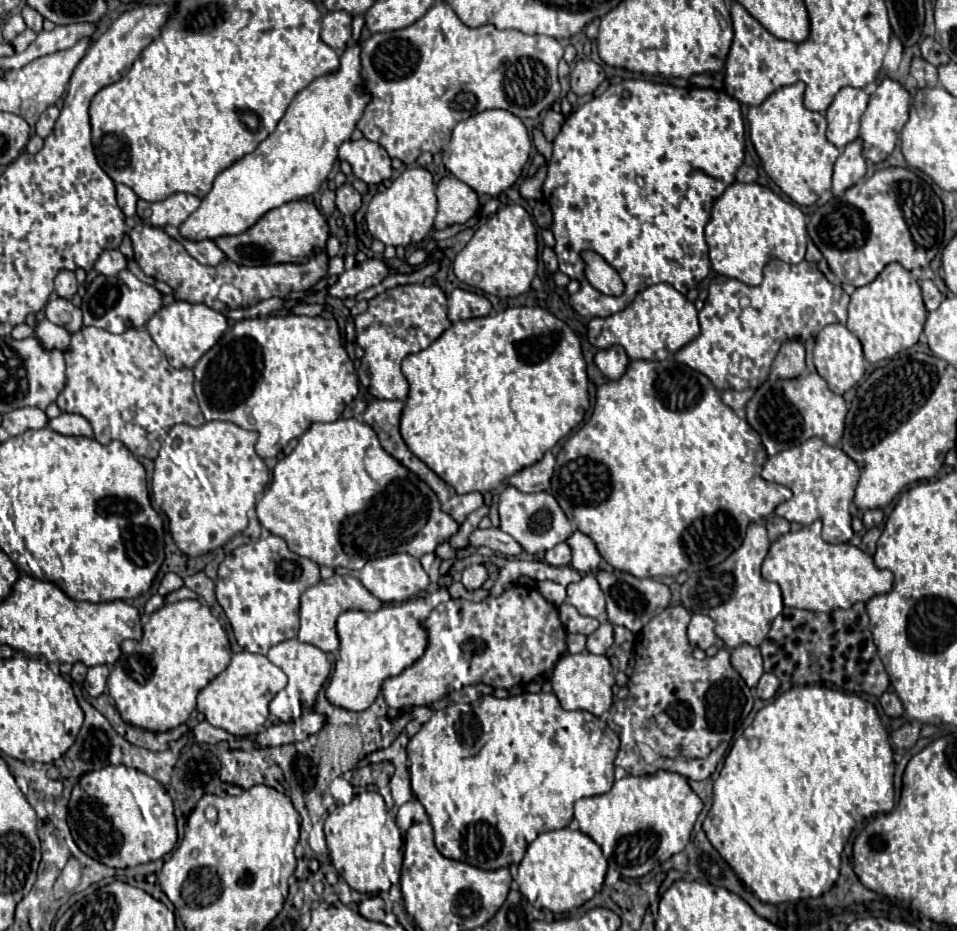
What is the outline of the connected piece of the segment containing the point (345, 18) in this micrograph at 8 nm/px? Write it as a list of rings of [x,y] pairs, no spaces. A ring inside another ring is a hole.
[[[328,11],[322,17],[322,41],[336,51],[344,51],[352,37],[352,15],[346,11]]]

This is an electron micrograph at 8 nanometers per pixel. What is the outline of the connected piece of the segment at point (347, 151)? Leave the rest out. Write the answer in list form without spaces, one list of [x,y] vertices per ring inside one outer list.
[[[358,139],[346,141],[340,145],[340,159],[348,161],[354,175],[368,185],[382,183],[392,175],[390,157],[386,155],[384,147],[374,141]]]

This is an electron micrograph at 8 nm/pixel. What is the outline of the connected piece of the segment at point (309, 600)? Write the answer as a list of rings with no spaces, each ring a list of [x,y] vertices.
[[[332,575],[330,579],[322,579],[320,583],[308,587],[300,597],[300,631],[298,639],[302,643],[310,643],[322,651],[339,649],[339,639],[336,633],[336,620],[340,613],[348,609],[360,611],[378,611],[382,609],[382,601],[376,599],[356,577],[352,575]]]

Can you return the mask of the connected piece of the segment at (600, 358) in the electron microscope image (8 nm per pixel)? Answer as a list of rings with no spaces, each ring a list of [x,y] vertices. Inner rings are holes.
[[[614,345],[606,351],[598,351],[594,355],[594,363],[608,379],[618,379],[618,375],[622,375],[622,371],[626,371],[626,363],[630,363],[630,359],[628,359],[626,351],[622,351],[622,347]]]

